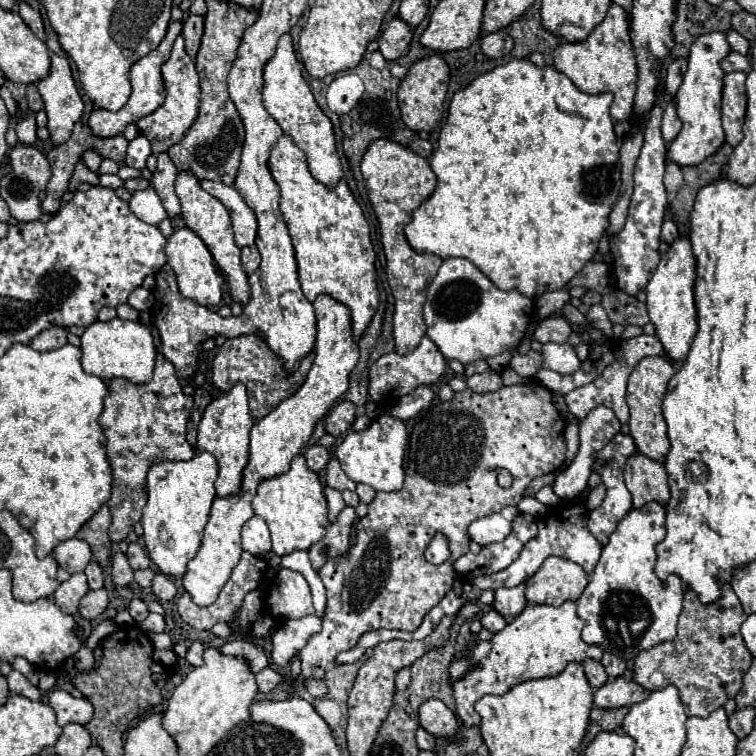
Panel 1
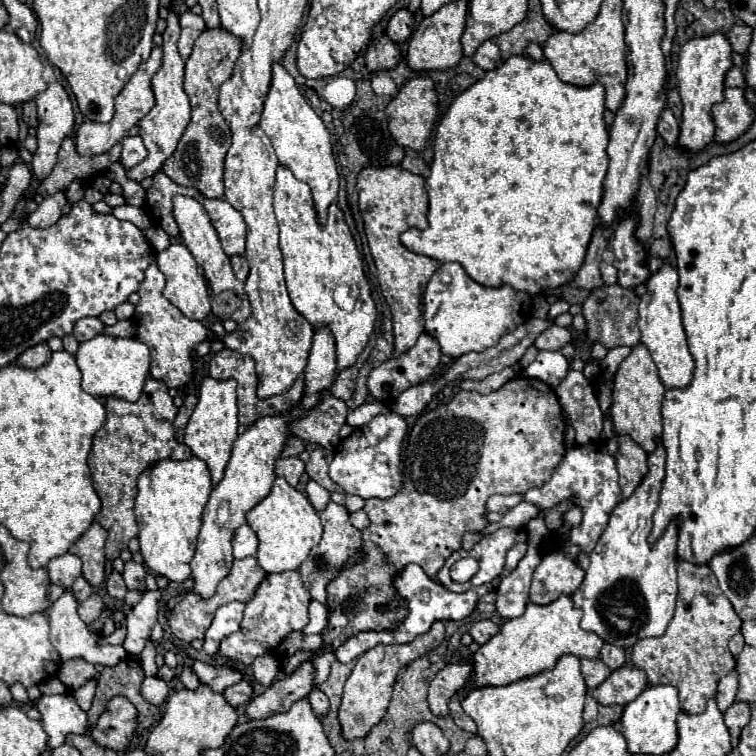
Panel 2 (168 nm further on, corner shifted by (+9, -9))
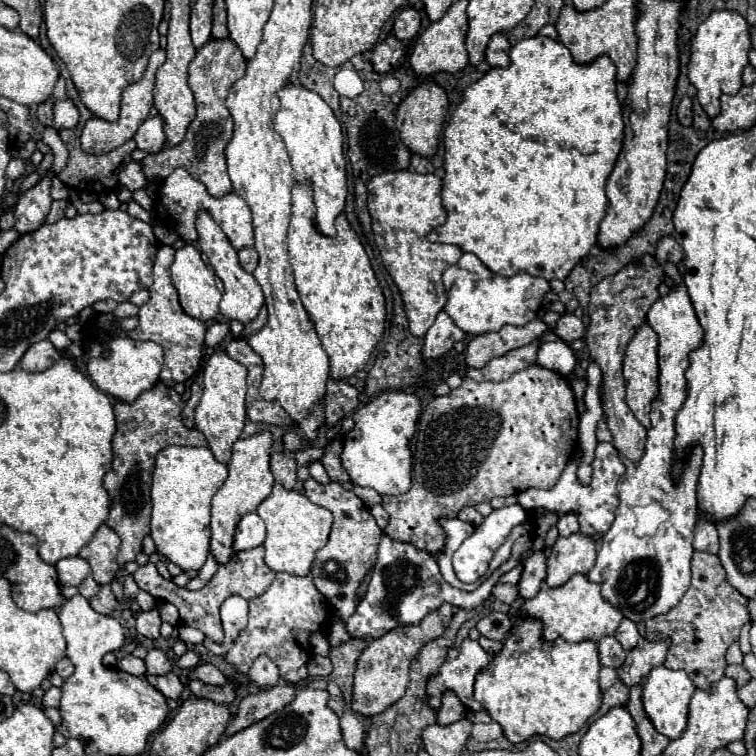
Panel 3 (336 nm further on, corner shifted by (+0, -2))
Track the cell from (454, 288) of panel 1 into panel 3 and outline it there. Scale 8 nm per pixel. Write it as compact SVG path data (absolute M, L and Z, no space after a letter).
M465 252L457 264L445 270L443 284L449 296L445 304L445 312L463 332L471 336L477 336L483 332L497 332L505 324L523 326L531 322L543 304L543 296L549 292L549 282L545 278L537 278L527 272L517 272L511 278L493 274L471 252Z

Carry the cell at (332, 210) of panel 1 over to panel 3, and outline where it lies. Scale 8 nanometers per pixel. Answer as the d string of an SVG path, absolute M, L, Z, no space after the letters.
M311 182L293 184L293 216L289 222L287 245L289 262L301 302L313 320L313 328L331 360L331 378L343 380L363 370L373 348L385 330L385 298L357 234L345 214L339 216L335 238L317 232L313 224L315 204Z

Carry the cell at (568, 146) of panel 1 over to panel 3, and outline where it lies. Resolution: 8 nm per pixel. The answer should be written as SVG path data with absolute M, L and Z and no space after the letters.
M533 36L517 42L511 48L511 64L507 68L491 68L481 80L471 84L457 110L451 114L451 120L443 132L445 136L445 178L443 178L443 204L447 208L447 222L437 226L427 240L441 242L441 244L455 244L463 252L473 252L491 272L501 276L513 276L521 270L541 276L545 280L565 280L567 274L575 268L575 264L595 246L599 224L607 212L609 200L605 196L605 182L615 166L617 154L623 146L623 118L621 118L621 104L617 100L617 80L615 80L615 64L613 60L603 54L589 64L577 64L571 52L553 38Z

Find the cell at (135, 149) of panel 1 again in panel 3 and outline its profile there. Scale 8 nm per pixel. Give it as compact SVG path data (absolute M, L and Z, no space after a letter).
M153 116L153 118L147 118L137 134L135 134L135 142L137 142L137 148L147 152L147 154L155 154L155 152L161 152L165 148L165 132L163 132L163 118L161 116Z

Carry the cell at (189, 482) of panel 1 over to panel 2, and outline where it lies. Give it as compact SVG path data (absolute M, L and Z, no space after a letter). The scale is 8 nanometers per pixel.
M190 457L188 461L158 461L140 473L136 497L136 523L140 529L138 541L144 565L152 573L176 583L184 583L190 577L188 563L196 551L202 511L210 491L210 471L198 457Z

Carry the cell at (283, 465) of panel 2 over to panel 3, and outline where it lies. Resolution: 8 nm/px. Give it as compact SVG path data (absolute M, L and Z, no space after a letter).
M271 452L271 472L273 472L275 480L279 484L283 484L287 490L291 490L297 482L295 470L297 470L297 464L295 464L295 458L291 454Z

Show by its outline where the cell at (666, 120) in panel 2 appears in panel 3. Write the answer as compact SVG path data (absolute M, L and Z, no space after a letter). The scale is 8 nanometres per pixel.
M685 96L677 108L677 118L683 126L691 126L693 124L693 102L689 96Z

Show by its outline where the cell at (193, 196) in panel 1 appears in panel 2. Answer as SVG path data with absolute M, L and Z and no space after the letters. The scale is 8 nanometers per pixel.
M176 195L172 199L172 203L174 203L174 219L180 227L180 237L184 239L184 245L190 249L198 267L204 271L204 277L212 285L212 313L222 321L226 321L226 319L232 319L236 323L246 321L250 317L250 303L248 303L248 295L244 291L244 283L240 283L234 277L230 257L222 251L218 233L210 221L208 213L204 213L204 207L192 197Z

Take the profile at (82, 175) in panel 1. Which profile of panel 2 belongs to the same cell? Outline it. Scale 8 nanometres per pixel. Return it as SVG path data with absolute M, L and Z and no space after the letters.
M64 189L60 193L54 193L52 197L46 197L38 209L28 217L28 223L32 227L38 227L38 229L46 229L50 225L54 225L60 217L62 217L62 207L68 203L66 197L64 197Z

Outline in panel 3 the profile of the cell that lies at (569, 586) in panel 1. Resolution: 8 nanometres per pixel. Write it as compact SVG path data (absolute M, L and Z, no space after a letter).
M581 532L557 538L547 558L547 584L563 586L573 574L587 574L595 564L595 540Z

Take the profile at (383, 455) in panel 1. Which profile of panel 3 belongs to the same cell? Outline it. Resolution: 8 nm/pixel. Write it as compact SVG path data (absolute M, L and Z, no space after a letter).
M383 392L373 402L355 410L355 414L353 414L355 426L345 436L343 454L341 454L343 468L347 470L353 484L369 486L369 488L377 490L379 494L405 494L411 488L409 439L415 434L419 412L421 412L421 400L415 394L407 394L407 392Z

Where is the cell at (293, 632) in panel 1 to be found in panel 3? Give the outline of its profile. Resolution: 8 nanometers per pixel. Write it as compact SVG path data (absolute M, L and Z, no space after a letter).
M259 656L253 662L253 666L247 672L247 676L259 688L271 688L271 686L279 684L279 670L267 656Z

